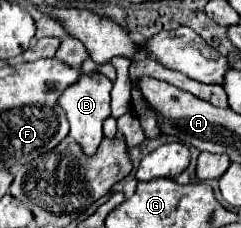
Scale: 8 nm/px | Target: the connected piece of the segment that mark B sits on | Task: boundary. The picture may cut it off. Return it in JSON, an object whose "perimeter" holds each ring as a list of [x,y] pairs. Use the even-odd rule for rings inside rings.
{"perimeter":[[[94,72],[94,74],[80,74],[78,82],[74,82],[70,88],[64,90],[64,94],[60,96],[58,100],[58,106],[66,112],[66,118],[70,122],[70,138],[76,140],[82,150],[86,152],[86,156],[94,154],[102,140],[102,122],[110,116],[110,90],[112,90],[112,82],[100,74],[100,72]]]}

